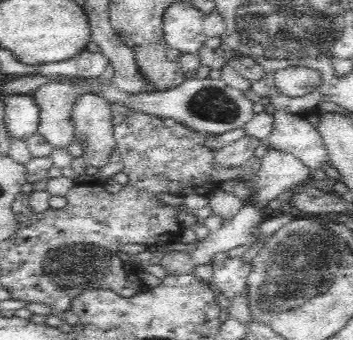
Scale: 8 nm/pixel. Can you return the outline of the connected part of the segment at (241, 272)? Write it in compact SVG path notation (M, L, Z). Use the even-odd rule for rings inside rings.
M239 258L216 259L211 262L214 288L230 300L233 296L248 297L247 277L252 271L251 262Z

